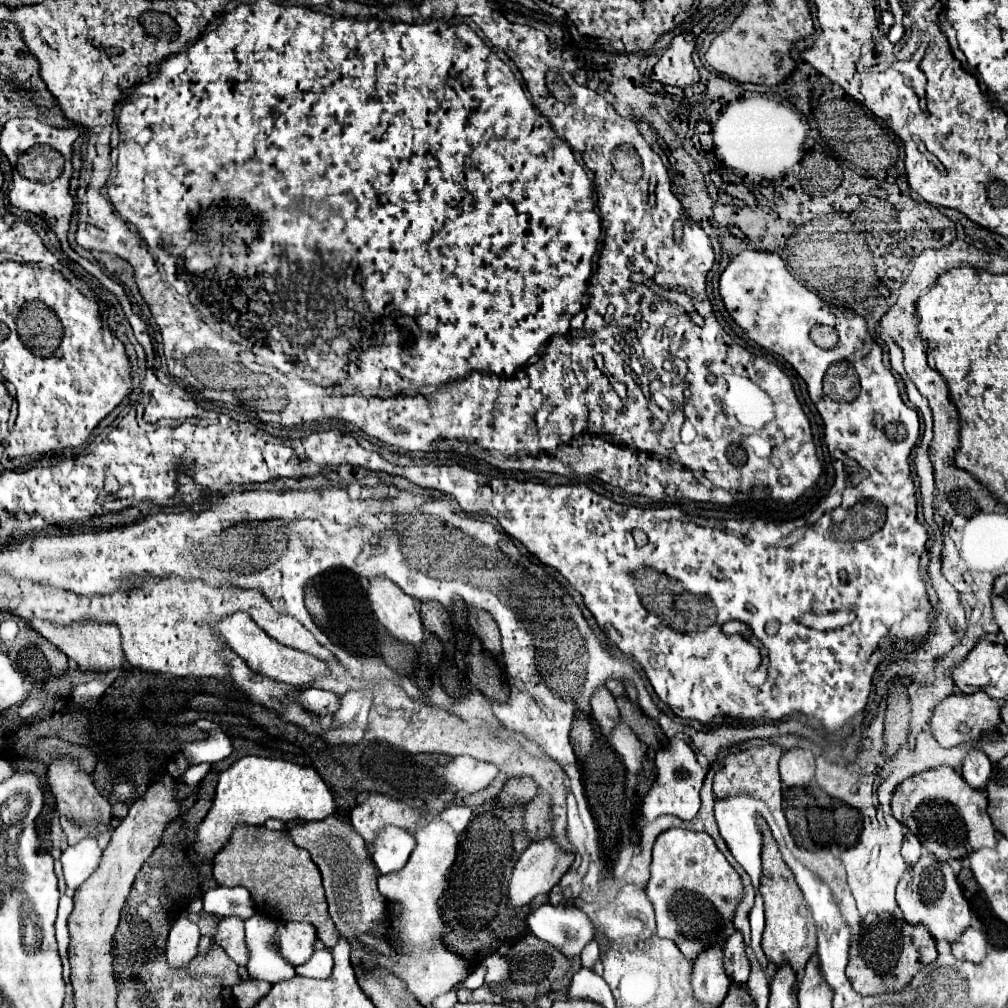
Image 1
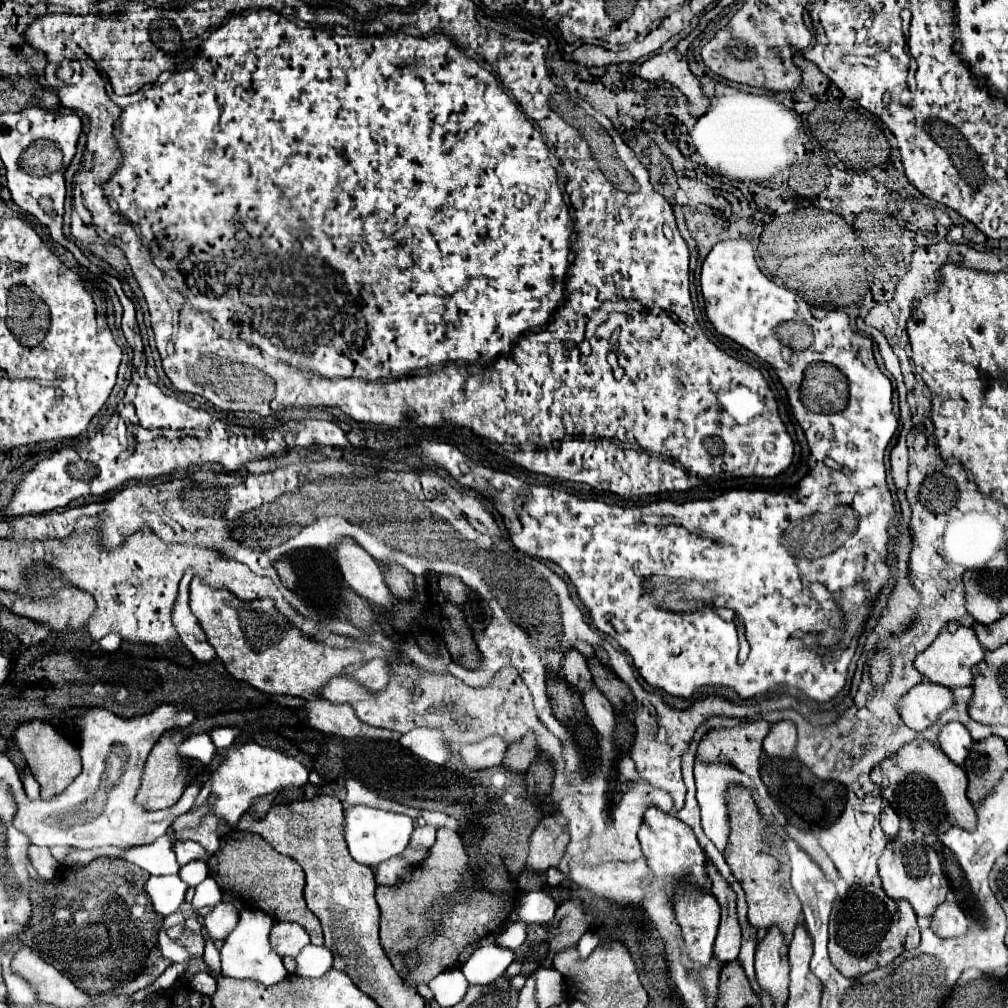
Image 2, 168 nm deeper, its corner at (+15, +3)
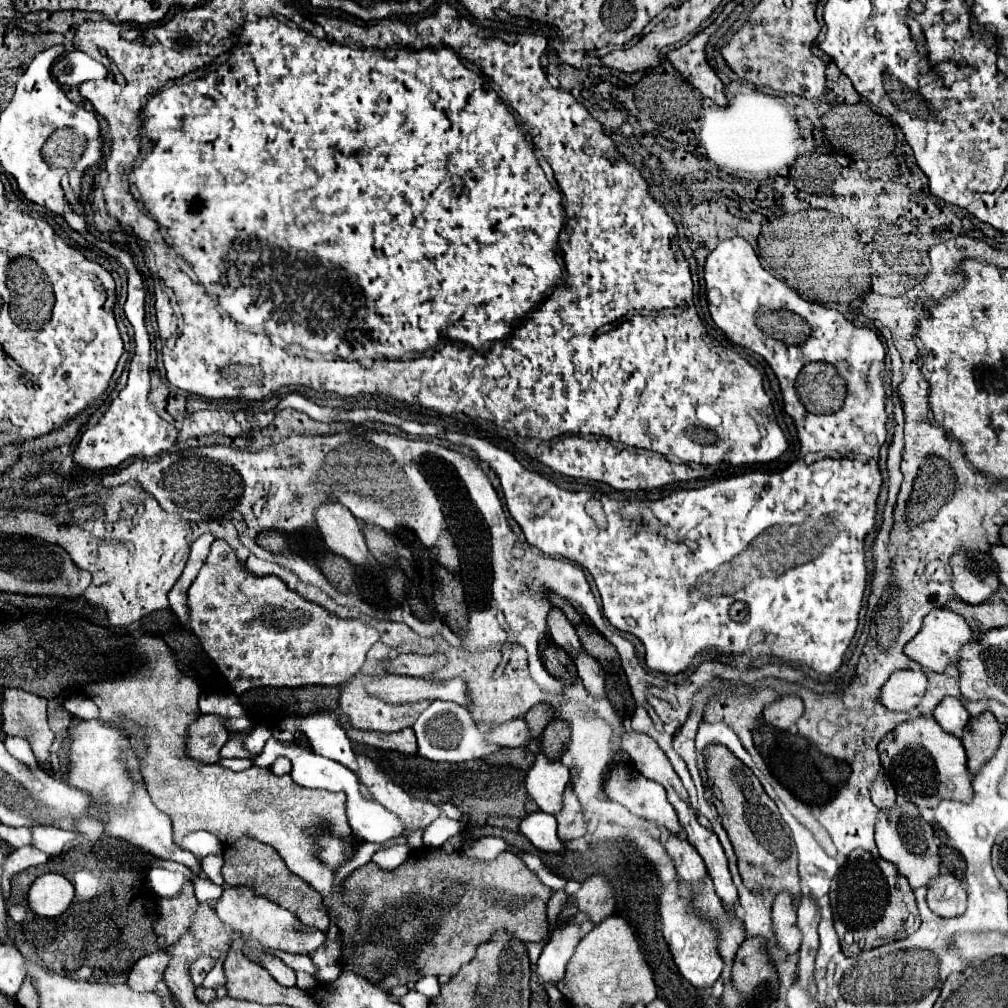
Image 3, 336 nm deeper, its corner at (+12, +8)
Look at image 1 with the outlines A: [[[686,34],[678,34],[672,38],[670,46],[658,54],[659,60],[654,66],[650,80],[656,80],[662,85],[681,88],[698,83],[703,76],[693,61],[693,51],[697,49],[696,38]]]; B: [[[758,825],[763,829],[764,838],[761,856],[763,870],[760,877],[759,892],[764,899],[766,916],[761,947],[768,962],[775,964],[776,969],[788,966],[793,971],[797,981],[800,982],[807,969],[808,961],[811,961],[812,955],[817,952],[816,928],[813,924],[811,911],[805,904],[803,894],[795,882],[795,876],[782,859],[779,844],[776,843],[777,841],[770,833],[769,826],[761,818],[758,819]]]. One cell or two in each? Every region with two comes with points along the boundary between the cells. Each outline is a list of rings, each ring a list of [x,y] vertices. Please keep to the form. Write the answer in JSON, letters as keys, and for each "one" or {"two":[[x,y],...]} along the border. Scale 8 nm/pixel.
{"A":"one","B":"one"}

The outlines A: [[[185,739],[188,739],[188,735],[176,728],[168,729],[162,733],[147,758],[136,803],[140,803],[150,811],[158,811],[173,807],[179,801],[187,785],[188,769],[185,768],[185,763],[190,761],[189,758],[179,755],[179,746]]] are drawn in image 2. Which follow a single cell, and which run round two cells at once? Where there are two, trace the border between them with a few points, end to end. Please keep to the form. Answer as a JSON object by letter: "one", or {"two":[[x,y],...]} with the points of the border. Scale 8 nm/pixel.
{"A":"one"}

